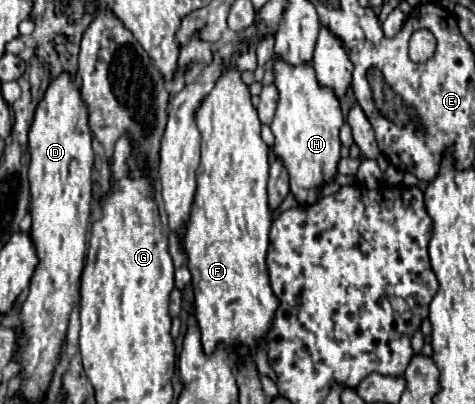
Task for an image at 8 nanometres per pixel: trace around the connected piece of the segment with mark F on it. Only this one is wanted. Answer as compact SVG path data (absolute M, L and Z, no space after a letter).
M228 67L228 69L222 71L214 89L206 95L206 99L196 109L196 125L202 133L202 159L200 159L200 167L196 171L198 189L196 189L194 203L192 203L188 231L184 235L184 247L186 247L186 253L188 253L188 269L192 273L194 305L196 305L196 319L198 319L198 325L200 325L200 331L202 331L202 345L204 345L206 353L212 353L218 343L224 343L228 347L230 355L232 355L232 343L236 343L236 339L240 339L240 343L248 343L250 351L254 351L254 345L258 343L258 339L262 339L264 331L268 331L268 323L272 323L272 311L276 311L276 295L272 295L268 269L266 269L268 231L270 231L270 225L272 225L272 215L270 215L270 207L268 207L268 193L266 193L266 185L268 185L268 145L260 137L260 119L258 119L256 109L250 101L248 85L242 81L242 73L236 67L232 67L232 69Z

